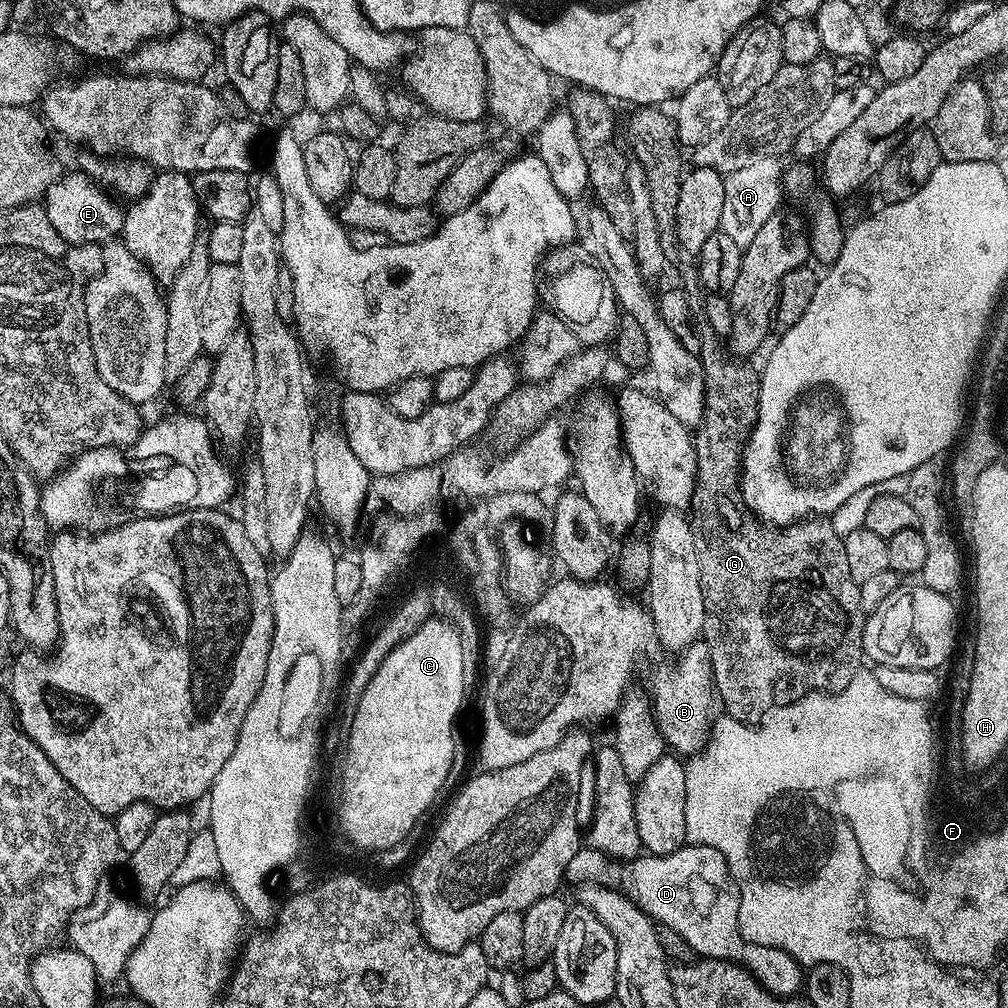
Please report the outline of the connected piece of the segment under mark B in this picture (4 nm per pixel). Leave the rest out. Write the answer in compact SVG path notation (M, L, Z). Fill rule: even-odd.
M703 642L689 644L679 653L676 664L668 664L656 672L652 680L652 692L650 699L656 713L656 725L664 735L665 745L673 753L684 758L692 758L699 754L709 742L712 731L714 713L712 714L712 700L714 704L714 685L712 683L712 663L708 657L708 646Z

